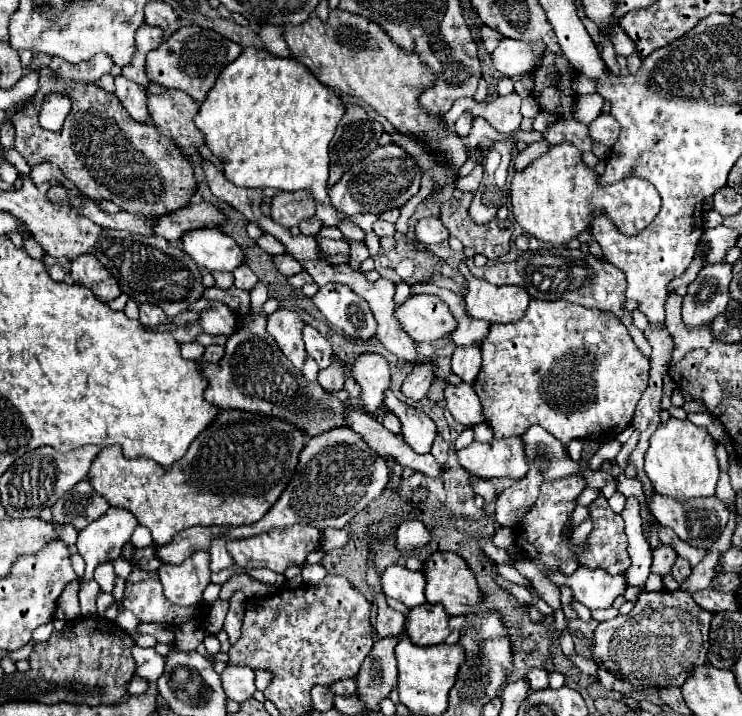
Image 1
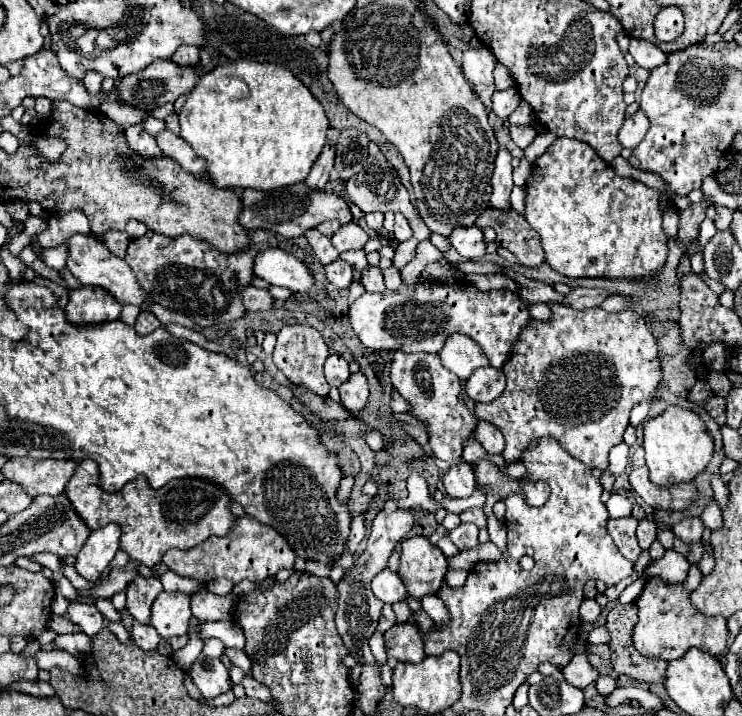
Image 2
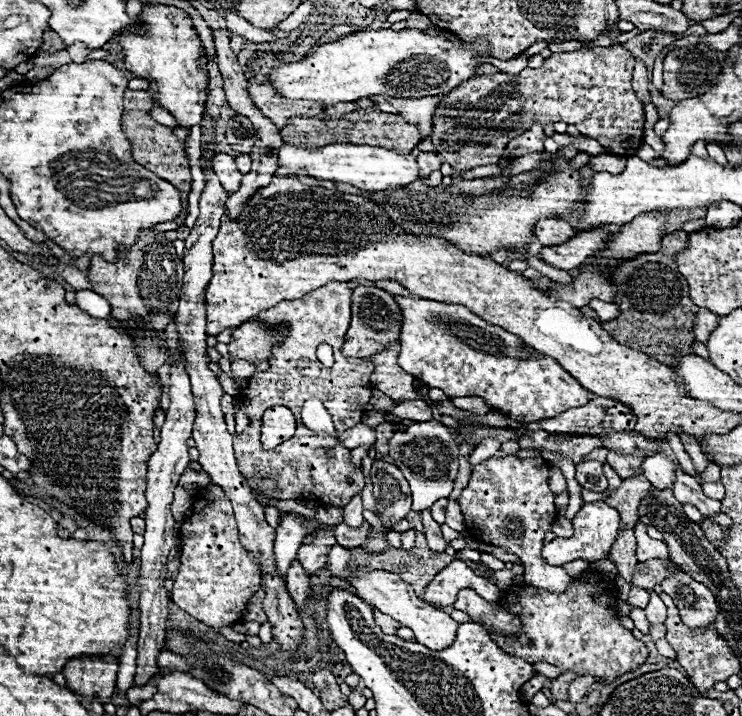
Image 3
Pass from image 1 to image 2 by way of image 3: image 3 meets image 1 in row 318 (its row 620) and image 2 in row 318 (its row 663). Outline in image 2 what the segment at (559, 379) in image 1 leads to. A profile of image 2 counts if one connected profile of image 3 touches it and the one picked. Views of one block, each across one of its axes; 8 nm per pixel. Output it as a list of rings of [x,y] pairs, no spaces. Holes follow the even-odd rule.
[[[548,302],[548,308],[552,312],[548,320],[530,318],[518,334],[512,352],[502,366],[502,372],[506,376],[506,390],[488,404],[476,404],[474,414],[494,424],[504,434],[506,448],[502,456],[506,462],[518,462],[522,450],[526,448],[526,444],[530,444],[530,440],[552,436],[562,444],[562,448],[566,448],[588,468],[606,470],[608,452],[612,446],[622,442],[630,410],[636,404],[650,400],[658,386],[658,380],[662,378],[656,340],[644,316],[632,310],[610,314],[600,306],[576,310],[562,302]]]

